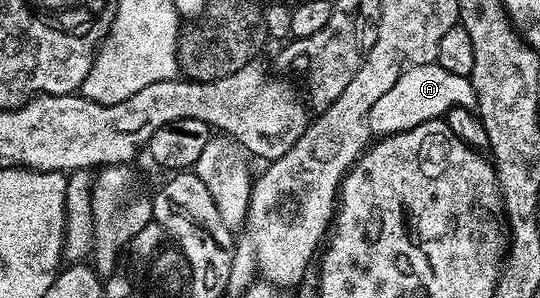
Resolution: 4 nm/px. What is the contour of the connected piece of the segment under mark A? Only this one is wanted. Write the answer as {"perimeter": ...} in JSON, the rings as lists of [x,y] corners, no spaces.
{"perimeter":[[[418,64],[402,73],[401,78],[373,103],[369,113],[369,127],[372,136],[387,137],[401,131],[412,130],[425,122],[438,120],[450,109],[470,109],[476,103],[476,92],[473,91],[470,78],[453,75],[439,64]]]}

